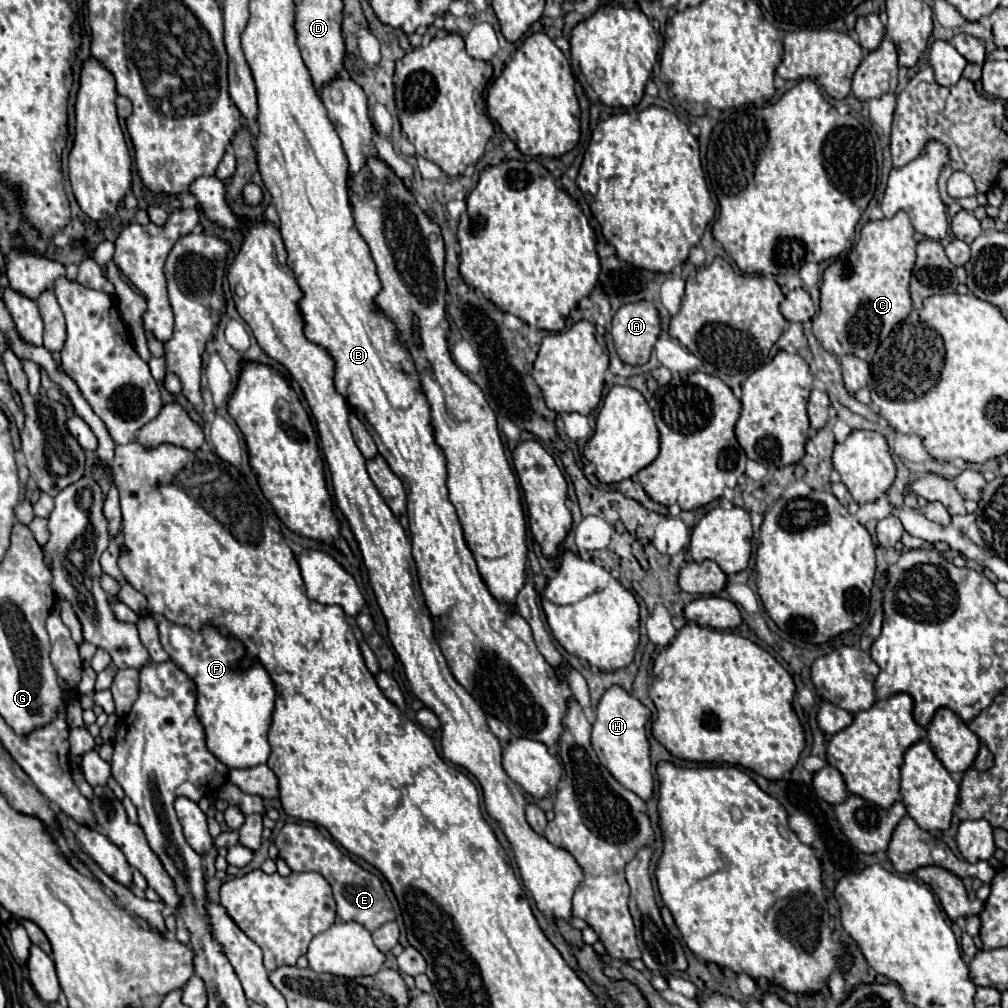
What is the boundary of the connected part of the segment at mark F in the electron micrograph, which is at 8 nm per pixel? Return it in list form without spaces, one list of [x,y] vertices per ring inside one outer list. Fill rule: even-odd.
[[[154,616],[160,620],[160,642],[164,650],[196,682],[196,714],[204,724],[208,750],[228,768],[254,768],[264,764],[270,756],[268,730],[276,698],[268,672],[260,664],[240,670],[238,662],[244,656],[244,646],[234,638],[222,636],[216,628],[206,626],[194,632],[168,622],[164,616]]]

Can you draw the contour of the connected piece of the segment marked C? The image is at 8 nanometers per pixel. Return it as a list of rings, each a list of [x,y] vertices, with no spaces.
[[[898,212],[894,218],[866,222],[858,244],[824,270],[820,316],[812,320],[812,334],[818,342],[836,356],[850,354],[868,362],[892,328],[912,310],[908,284],[914,262],[914,228],[904,212]]]

